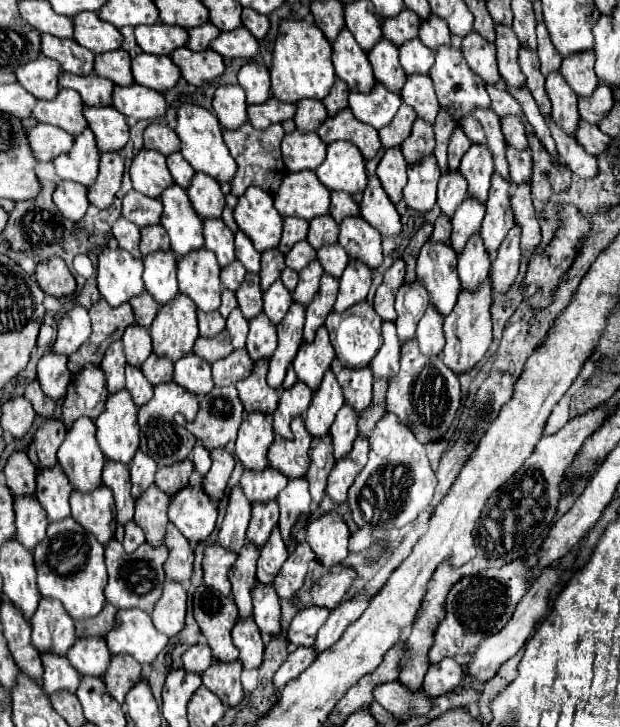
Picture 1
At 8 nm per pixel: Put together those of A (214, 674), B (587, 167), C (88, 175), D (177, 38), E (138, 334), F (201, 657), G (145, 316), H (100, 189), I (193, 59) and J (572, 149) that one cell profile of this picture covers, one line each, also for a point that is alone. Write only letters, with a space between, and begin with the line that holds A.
A
B J
C
D
E
F
G
H
I

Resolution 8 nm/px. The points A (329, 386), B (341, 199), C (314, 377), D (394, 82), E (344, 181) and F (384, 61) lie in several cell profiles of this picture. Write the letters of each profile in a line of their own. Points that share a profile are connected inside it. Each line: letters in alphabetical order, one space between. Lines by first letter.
A
B
C
D F
E

